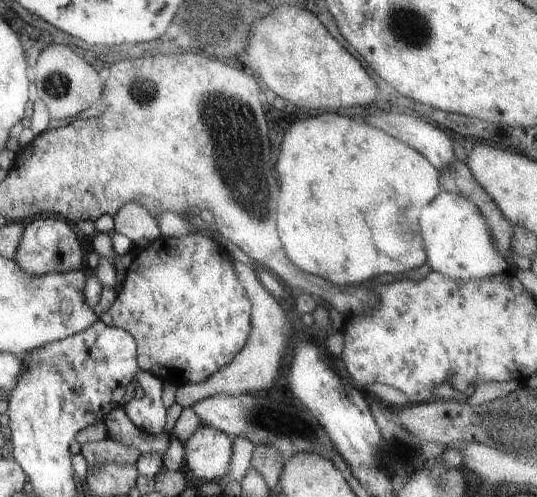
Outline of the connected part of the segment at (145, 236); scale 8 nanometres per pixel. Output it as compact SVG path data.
M124 202L113 216L113 232L127 236L133 243L159 237L155 219L136 202Z

